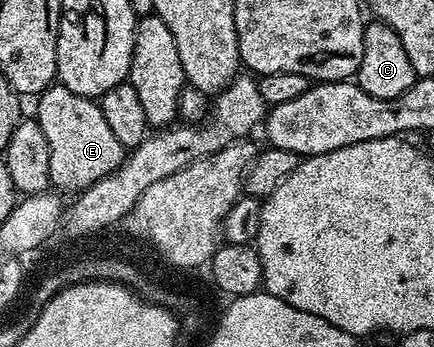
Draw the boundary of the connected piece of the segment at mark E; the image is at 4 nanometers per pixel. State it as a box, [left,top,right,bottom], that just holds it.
[34,83,126,190]

